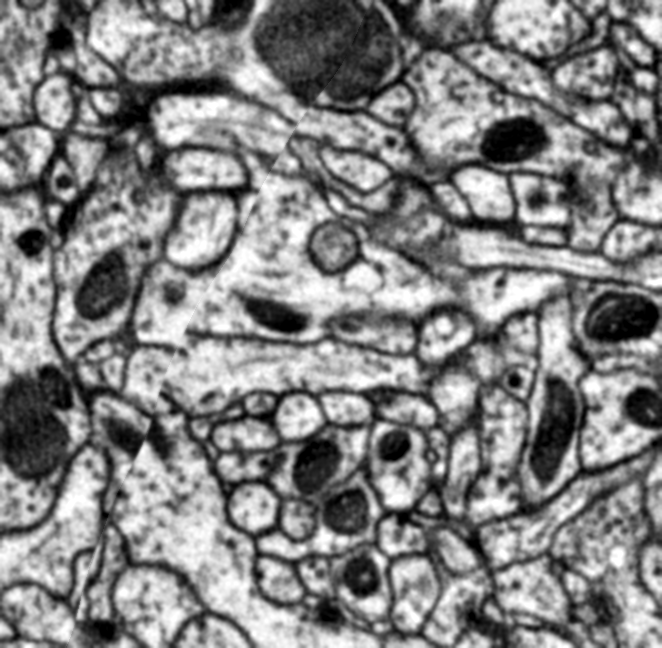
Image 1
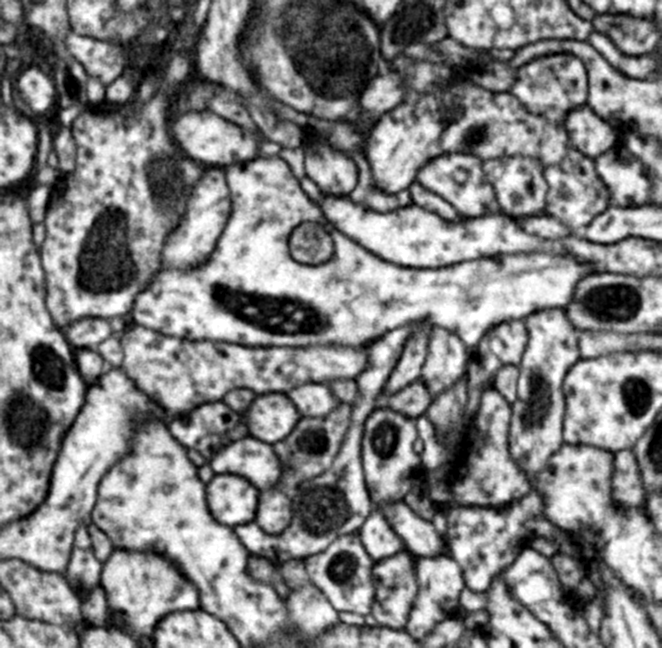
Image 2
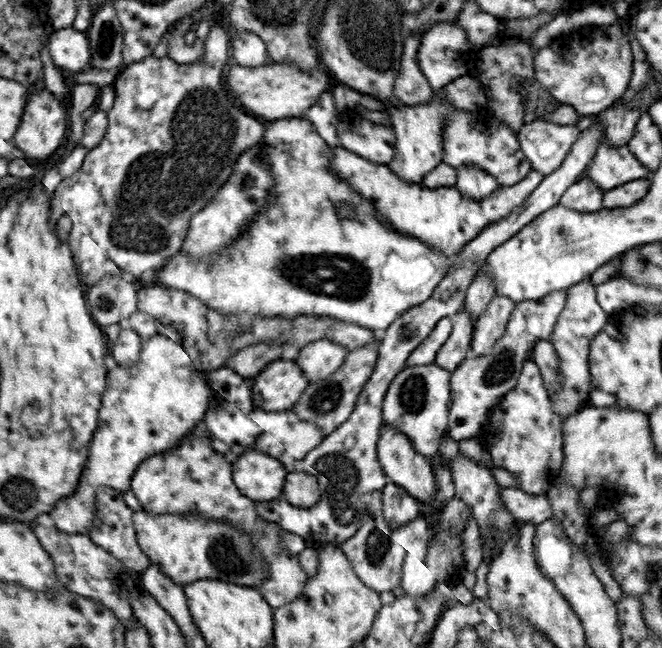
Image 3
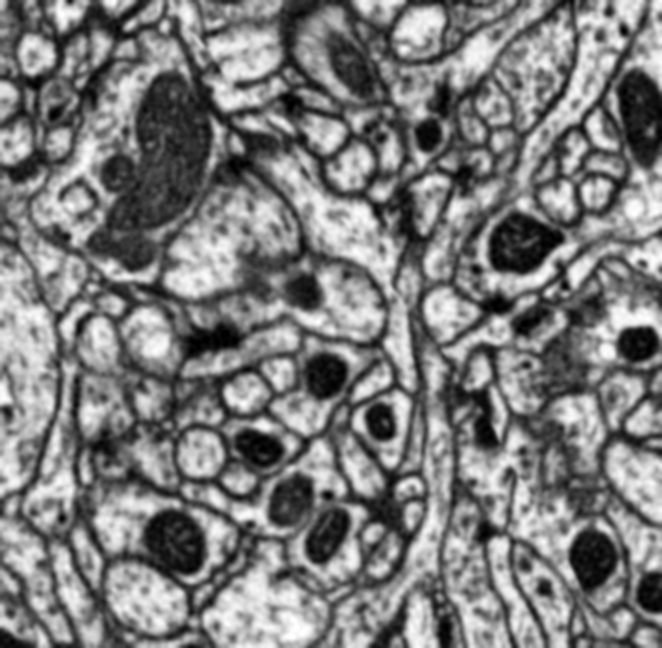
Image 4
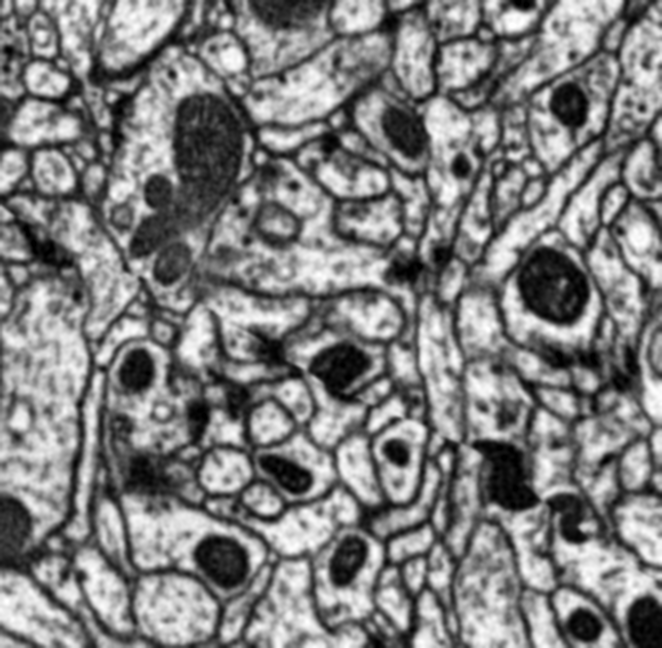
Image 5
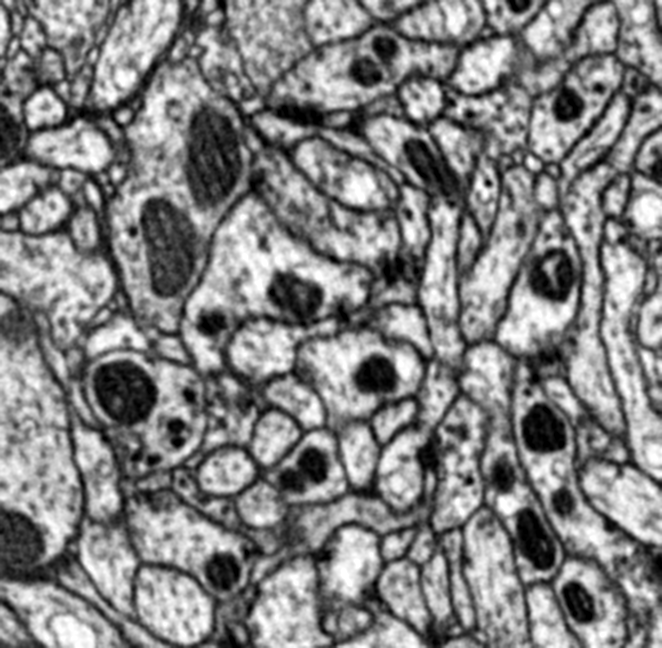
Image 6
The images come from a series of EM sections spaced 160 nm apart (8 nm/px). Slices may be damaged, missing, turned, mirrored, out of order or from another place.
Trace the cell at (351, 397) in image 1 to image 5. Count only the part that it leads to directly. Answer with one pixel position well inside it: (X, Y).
(290, 392)

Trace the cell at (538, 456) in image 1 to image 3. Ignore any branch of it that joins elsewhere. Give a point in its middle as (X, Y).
(583, 317)

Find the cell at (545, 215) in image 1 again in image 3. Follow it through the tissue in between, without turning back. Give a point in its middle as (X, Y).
(546, 146)

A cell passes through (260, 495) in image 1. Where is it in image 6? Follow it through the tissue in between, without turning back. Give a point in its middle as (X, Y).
(226, 472)

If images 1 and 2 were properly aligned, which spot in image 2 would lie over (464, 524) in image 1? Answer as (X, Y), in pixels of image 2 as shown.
(449, 519)

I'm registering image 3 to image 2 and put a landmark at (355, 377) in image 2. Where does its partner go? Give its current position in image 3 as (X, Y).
(387, 338)

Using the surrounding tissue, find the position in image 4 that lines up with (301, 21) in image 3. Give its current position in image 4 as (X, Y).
(245, 0)

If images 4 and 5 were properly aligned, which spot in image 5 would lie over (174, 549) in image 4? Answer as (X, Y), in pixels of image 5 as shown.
(209, 570)

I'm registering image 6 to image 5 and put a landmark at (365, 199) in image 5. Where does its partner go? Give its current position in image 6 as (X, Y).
(367, 204)

